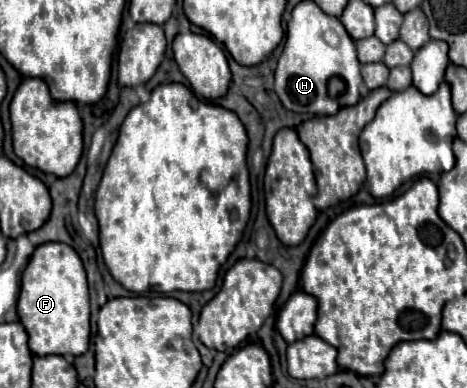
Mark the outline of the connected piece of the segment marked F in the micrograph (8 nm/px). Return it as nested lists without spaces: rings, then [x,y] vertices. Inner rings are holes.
[[[46,242],[36,246],[20,284],[18,298],[20,322],[28,332],[32,354],[72,354],[80,356],[90,344],[90,296],[86,270],[76,250],[64,242]]]

